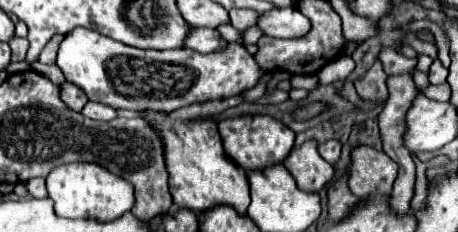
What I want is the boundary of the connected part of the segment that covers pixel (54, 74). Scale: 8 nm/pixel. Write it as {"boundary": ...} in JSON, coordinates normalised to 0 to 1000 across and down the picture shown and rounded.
{"boundary":[[[81,263],[68,280],[68,297],[94,315],[94,328],[103,332],[114,358],[127,371],[135,366],[144,349],[135,306],[120,276],[90,280],[90,272]]]}

